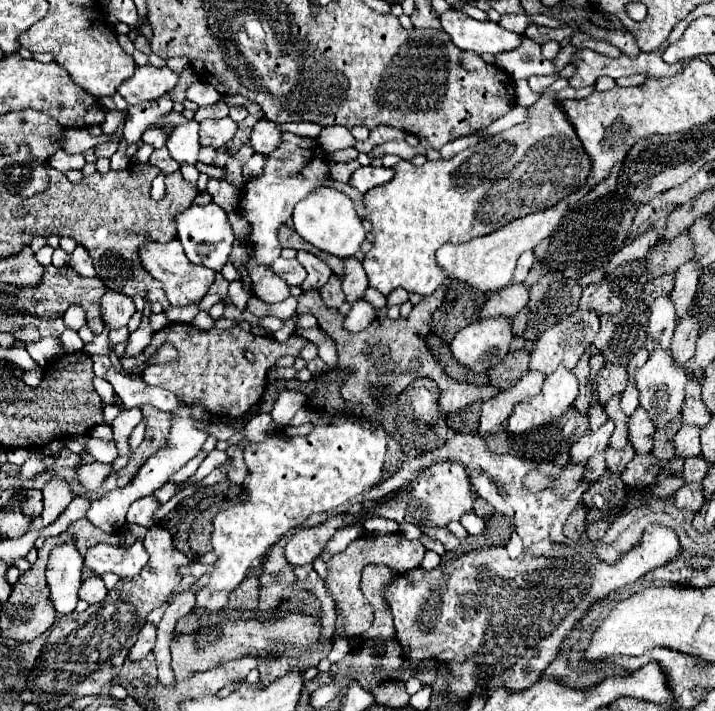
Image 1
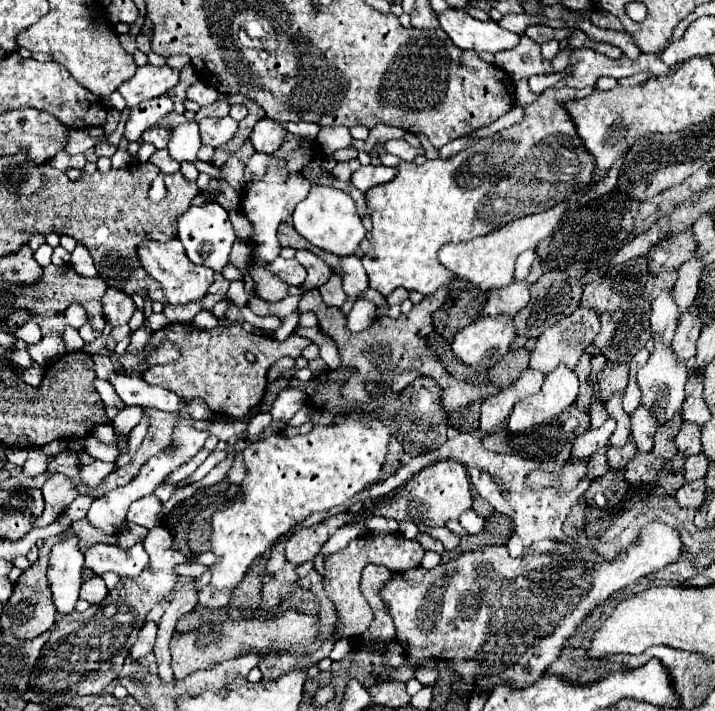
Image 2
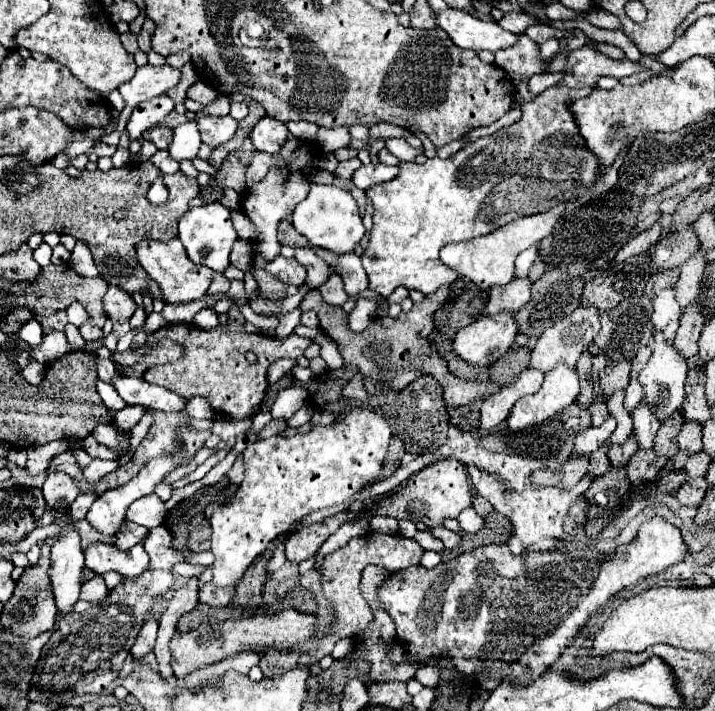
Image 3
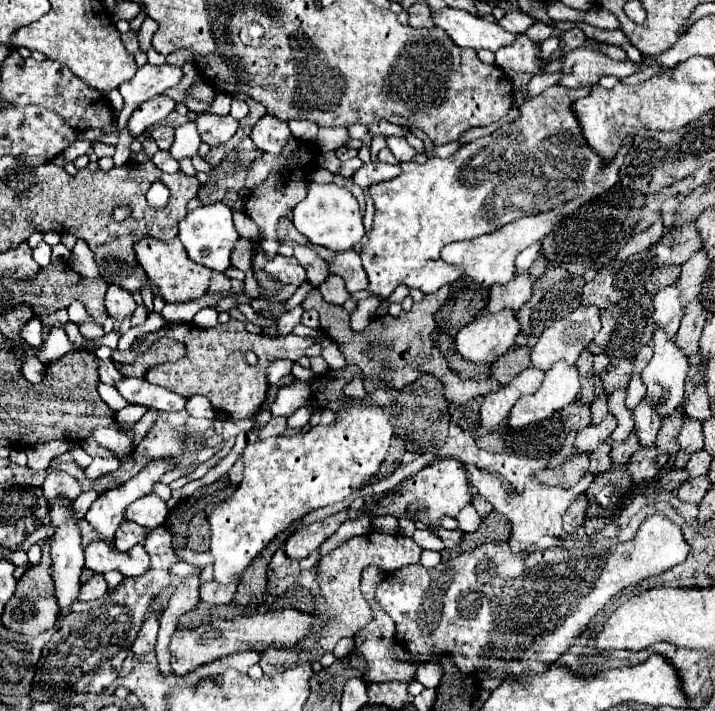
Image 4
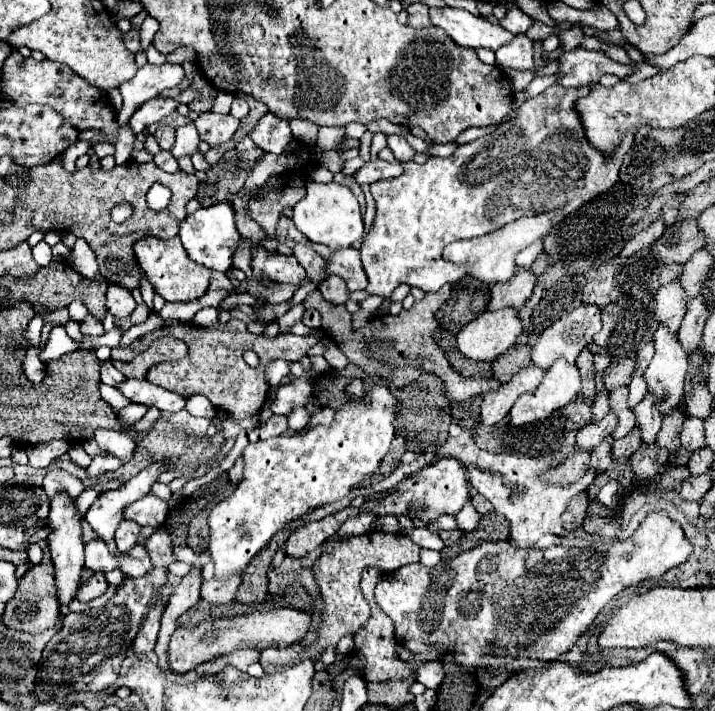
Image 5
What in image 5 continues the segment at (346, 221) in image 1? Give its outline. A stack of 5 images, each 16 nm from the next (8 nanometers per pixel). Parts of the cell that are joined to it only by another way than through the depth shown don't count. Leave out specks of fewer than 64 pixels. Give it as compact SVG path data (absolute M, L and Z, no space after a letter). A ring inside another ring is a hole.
M308 182L306 198L294 206L292 220L294 220L294 226L310 242L326 244L332 250L350 248L350 246L358 244L364 236L364 224L362 224L362 214L360 214L356 196L346 186L340 186L336 182L330 182L330 184Z

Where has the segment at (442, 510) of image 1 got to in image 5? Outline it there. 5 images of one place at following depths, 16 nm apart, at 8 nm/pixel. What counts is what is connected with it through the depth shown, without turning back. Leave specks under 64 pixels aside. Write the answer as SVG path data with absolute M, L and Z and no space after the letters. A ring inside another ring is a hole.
M442 458L430 464L428 468L422 468L418 474L410 476L402 484L398 484L396 490L386 492L384 498L378 498L378 512L384 514L384 510L388 510L388 514L394 516L408 516L412 520L418 518L426 524L432 524L444 514L456 516L468 500L470 500L470 492L464 466L458 460Z

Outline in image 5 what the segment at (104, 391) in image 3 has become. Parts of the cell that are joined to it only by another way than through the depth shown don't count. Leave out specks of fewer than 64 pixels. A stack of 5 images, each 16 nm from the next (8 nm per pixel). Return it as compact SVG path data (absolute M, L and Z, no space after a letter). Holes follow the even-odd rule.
M100 382L100 394L102 394L102 400L104 400L112 410L116 410L116 412L130 404L130 402L120 394L118 388L108 386L108 384L102 384L102 382Z

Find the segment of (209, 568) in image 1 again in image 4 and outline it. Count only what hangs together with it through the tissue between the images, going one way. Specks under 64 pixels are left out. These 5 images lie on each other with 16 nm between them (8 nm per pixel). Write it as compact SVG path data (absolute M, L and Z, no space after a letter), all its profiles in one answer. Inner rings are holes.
M177 562L171 566L171 573L180 577L187 577L193 573L201 573L203 567L197 567L185 562Z

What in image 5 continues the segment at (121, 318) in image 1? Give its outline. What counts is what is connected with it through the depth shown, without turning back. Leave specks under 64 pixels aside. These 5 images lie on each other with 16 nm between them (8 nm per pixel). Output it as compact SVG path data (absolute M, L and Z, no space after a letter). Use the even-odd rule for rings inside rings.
M108 286L108 292L106 292L106 310L116 320L130 316L134 312L134 308L136 308L136 302L134 302L132 294L126 288Z

